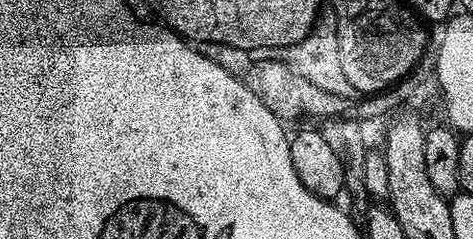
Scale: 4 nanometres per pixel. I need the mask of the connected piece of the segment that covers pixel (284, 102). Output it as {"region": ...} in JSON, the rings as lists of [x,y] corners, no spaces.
{"region":[[[222,42],[200,43],[197,44],[196,50],[204,57],[208,57],[208,61],[215,61],[232,77],[236,77],[250,93],[256,94],[256,97],[271,109],[274,116],[283,121],[310,114],[314,117],[324,117],[323,119],[336,119],[353,110],[353,100],[326,93],[320,86],[314,86],[294,73],[284,63],[274,60],[254,61],[250,59],[248,51],[232,45],[224,45]]]}

